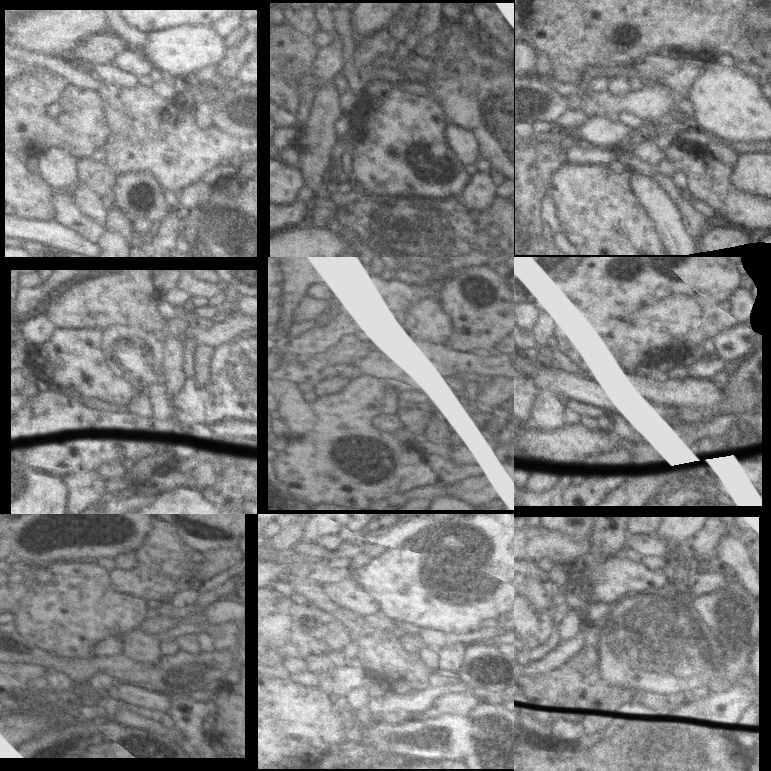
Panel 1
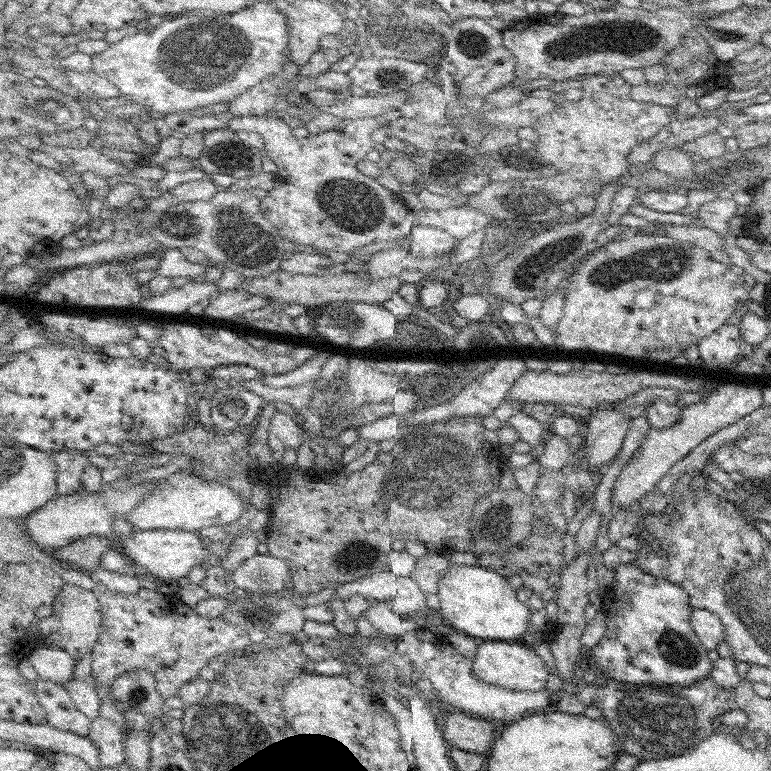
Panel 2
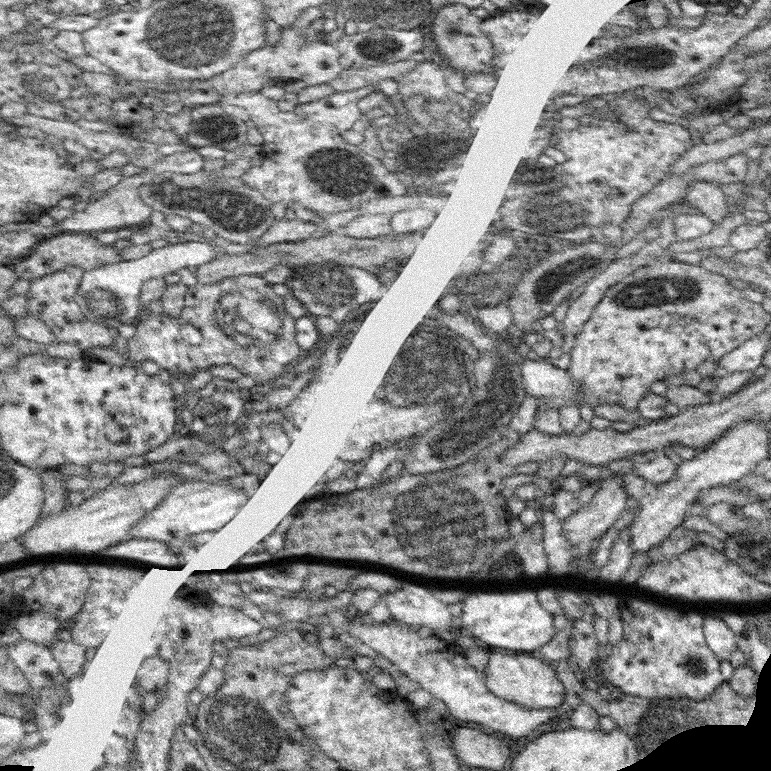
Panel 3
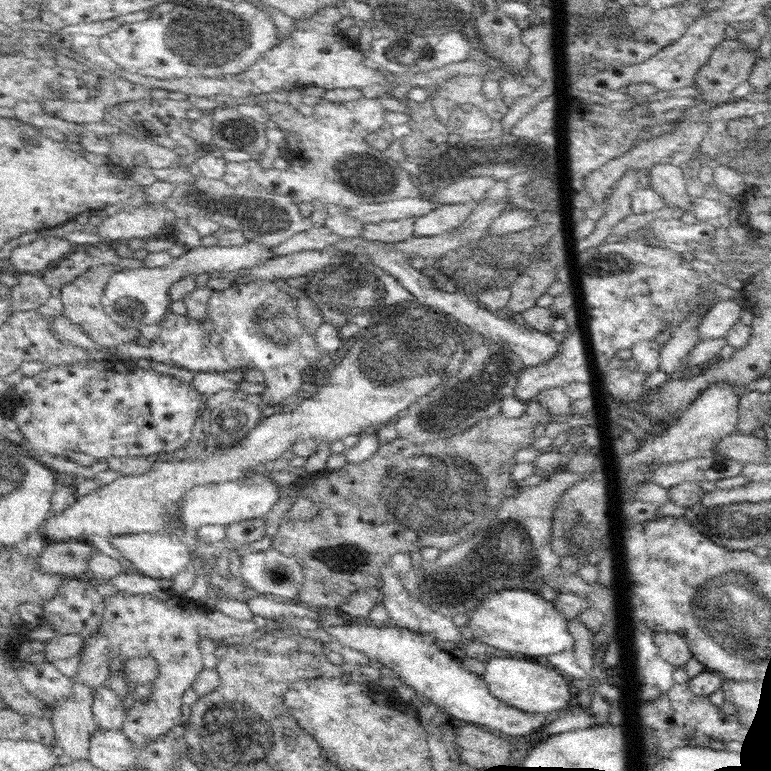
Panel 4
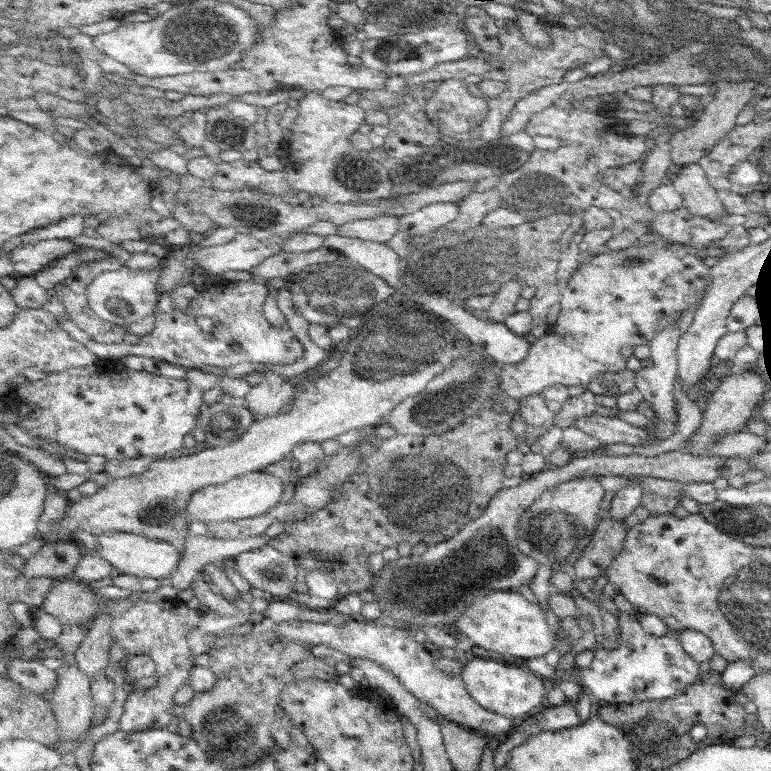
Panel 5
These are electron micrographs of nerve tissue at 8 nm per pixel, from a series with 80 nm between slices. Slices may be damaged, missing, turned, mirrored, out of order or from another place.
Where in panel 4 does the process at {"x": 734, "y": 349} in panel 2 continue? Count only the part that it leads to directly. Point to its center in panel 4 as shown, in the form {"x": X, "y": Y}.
{"x": 720, "y": 318}

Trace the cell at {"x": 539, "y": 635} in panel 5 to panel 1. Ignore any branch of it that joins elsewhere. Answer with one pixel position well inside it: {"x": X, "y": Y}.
{"x": 729, "y": 103}

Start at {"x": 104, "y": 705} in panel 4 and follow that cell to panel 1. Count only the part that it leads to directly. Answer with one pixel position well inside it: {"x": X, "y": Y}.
{"x": 116, "y": 251}

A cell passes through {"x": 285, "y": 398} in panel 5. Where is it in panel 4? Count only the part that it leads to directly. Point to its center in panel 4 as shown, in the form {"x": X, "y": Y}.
{"x": 247, "y": 315}

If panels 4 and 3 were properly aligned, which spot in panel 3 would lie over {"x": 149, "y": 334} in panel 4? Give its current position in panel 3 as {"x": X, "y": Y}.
{"x": 124, "y": 329}

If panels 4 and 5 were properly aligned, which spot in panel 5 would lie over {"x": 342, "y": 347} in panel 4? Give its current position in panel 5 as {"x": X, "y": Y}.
{"x": 335, "y": 347}

